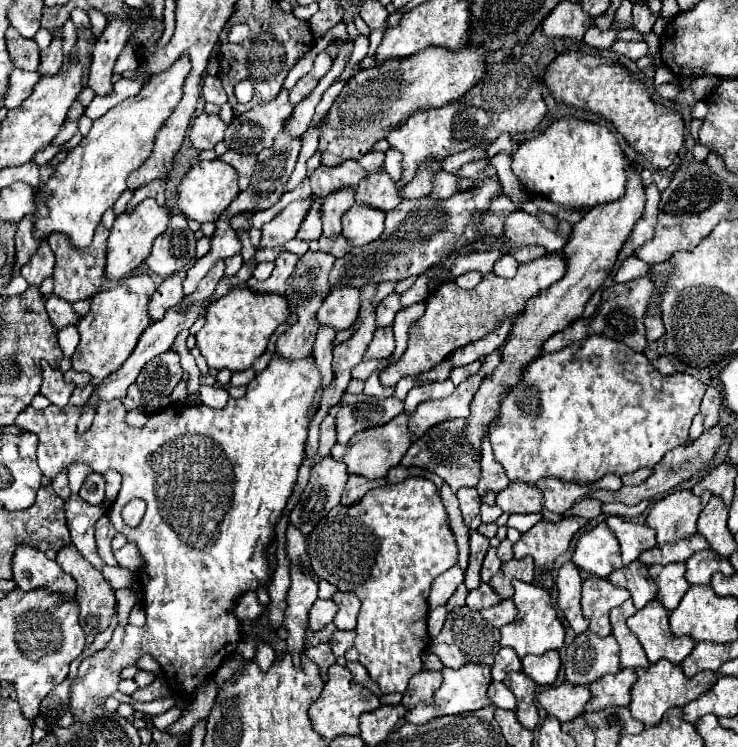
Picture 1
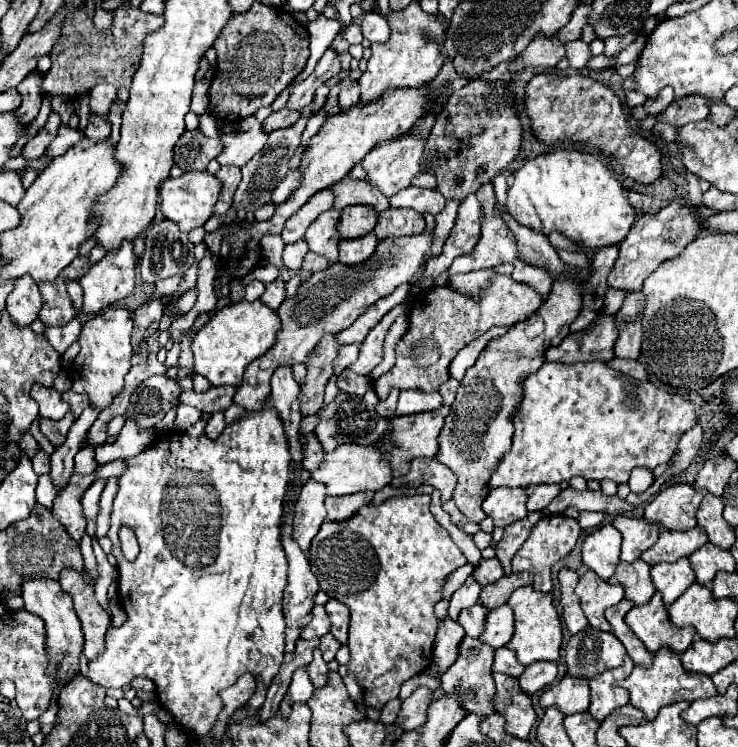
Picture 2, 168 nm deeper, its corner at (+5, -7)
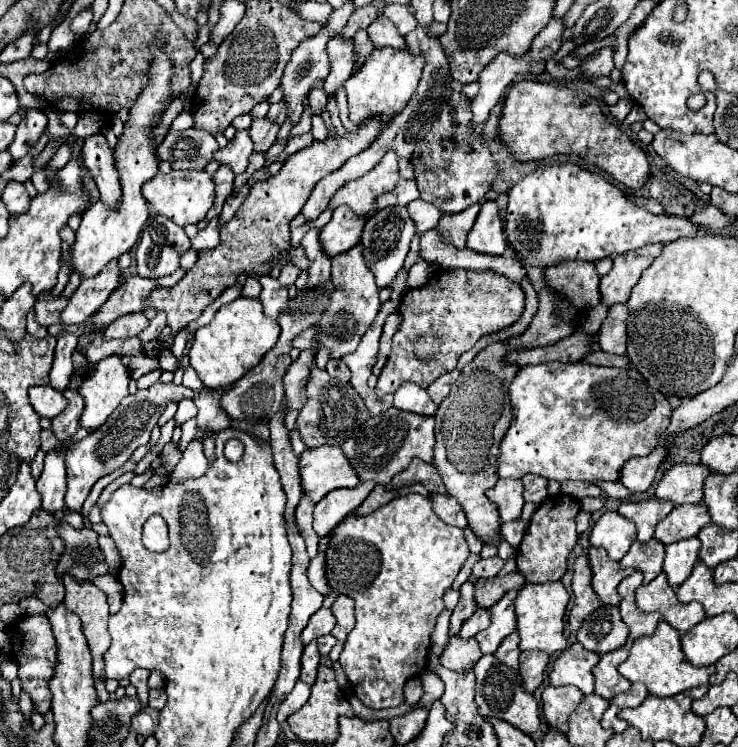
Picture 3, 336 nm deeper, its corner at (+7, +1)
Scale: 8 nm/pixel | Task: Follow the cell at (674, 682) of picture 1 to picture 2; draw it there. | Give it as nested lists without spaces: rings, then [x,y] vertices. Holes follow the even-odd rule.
[[[658,650],[658,654],[654,654],[654,664],[650,668],[634,666],[632,674],[620,684],[630,692],[630,704],[640,708],[646,720],[654,720],[662,706],[668,706],[674,702],[694,702],[698,698],[710,698],[718,694],[712,678],[696,672],[686,672],[682,668],[680,656],[674,654],[674,650]]]

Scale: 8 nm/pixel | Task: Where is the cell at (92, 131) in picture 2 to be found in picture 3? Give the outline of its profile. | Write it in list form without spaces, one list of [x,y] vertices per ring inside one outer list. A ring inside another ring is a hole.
[[[92,134],[84,138],[82,154],[84,154],[84,166],[90,170],[100,190],[100,198],[104,198],[104,202],[112,206],[112,202],[120,198],[120,184],[116,182],[116,168],[112,166],[112,150],[104,134]]]

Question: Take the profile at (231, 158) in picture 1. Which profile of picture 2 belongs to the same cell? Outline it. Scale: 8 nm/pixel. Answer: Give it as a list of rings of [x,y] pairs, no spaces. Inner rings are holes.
[[[222,166],[216,174],[216,178],[222,182],[222,192],[220,198],[214,206],[214,216],[224,216],[228,212],[228,208],[232,206],[232,198],[234,198],[234,190],[240,182],[240,168],[238,166]]]

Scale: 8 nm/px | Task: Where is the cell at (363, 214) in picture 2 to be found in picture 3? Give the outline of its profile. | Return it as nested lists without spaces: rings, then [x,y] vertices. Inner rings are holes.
[[[338,206],[332,214],[332,220],[320,230],[320,242],[324,246],[324,252],[336,256],[350,250],[354,244],[360,242],[364,224],[366,218],[358,216],[348,206]]]

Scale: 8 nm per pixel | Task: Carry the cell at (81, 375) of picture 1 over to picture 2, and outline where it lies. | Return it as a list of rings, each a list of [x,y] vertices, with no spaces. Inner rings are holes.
[[[68,390],[68,392],[64,394],[64,398],[70,400],[70,410],[72,410],[74,418],[80,418],[82,410],[88,406],[88,398],[86,398],[86,394],[76,394],[76,392]]]

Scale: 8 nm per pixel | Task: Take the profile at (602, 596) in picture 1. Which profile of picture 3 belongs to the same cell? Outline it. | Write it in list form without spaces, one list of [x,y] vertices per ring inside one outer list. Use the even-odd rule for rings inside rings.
[[[590,548],[590,570],[592,570],[592,590],[600,598],[604,606],[618,606],[620,596],[616,594],[616,586],[630,576],[632,568],[622,568],[618,562],[612,562],[606,556],[606,550]]]

